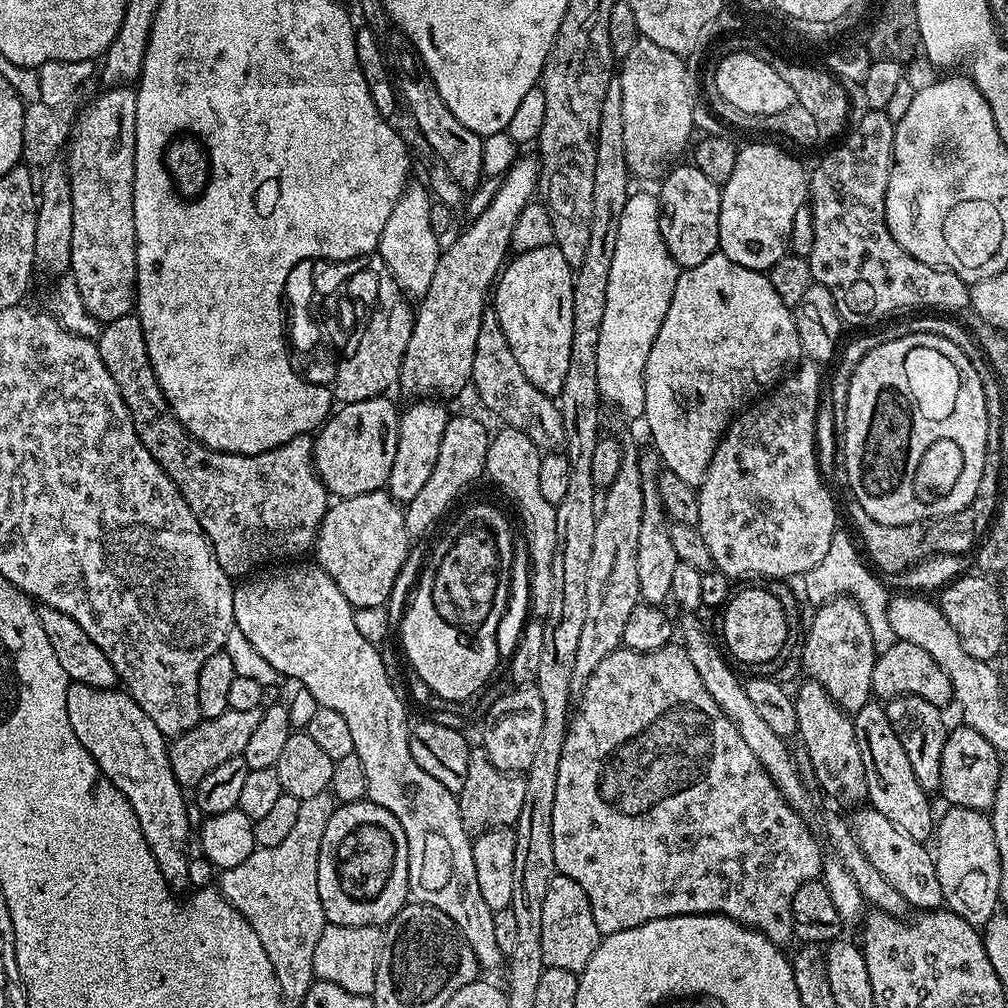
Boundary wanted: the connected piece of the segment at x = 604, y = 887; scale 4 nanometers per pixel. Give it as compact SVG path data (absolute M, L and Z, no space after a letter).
M671 642L653 652L636 652L621 646L598 662L594 674L590 674L581 692L584 693L578 696L580 709L571 713L566 742L562 746L562 760L558 762L558 787L554 790L554 818L550 822L550 830L557 873L578 882L578 886L586 890L586 898L590 898L590 910L598 930L604 936L609 936L671 916L713 915L730 918L762 933L770 938L770 942L787 945L787 940L793 939L794 894L798 894L798 886L821 875L825 853L820 853L820 844L815 834L808 829L805 817L784 801L784 795L778 786L774 786L762 762L758 762L750 746L742 742L742 734L738 734L734 722L730 722L730 718L718 710L718 702L714 702L706 686L702 686L702 678L698 678L698 670L694 670L694 662L690 662L683 647Z

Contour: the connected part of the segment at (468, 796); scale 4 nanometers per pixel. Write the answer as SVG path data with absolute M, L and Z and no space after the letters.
M483 747L471 749L472 757L466 770L466 786L458 794L462 826L468 835L475 838L495 828L515 825L518 814L522 814L522 802L526 798L524 776L515 772L502 772L490 762Z

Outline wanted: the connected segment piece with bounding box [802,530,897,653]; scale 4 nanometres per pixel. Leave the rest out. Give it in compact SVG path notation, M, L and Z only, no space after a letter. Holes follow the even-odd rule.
M837 530L834 538L830 538L830 550L826 550L822 562L818 562L818 566L805 572L802 577L802 583L804 583L802 596L807 603L809 600L812 606L825 604L828 600L835 600L837 596L846 596L855 600L862 614L866 614L866 622L870 624L870 634L874 638L877 653L882 653L897 641L894 626L890 626L888 613L890 592L884 589L883 582L879 580L881 577L862 559L857 541L851 535L849 536L844 533L844 530ZM856 548L858 553L856 553Z

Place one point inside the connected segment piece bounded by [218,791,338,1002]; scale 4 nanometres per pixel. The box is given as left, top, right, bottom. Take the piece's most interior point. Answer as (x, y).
(276, 889)

